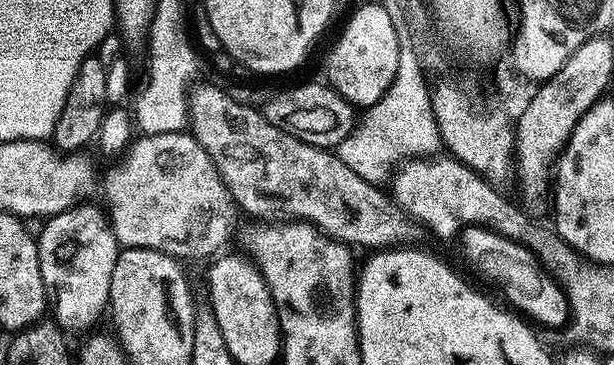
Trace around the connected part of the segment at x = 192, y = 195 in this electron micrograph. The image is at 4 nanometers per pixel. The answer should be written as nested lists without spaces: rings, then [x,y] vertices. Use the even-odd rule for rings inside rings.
[[[180,130],[167,134],[142,134],[131,141],[121,158],[122,162],[114,166],[114,183],[106,190],[106,198],[110,201],[108,221],[119,247],[155,250],[171,254],[179,260],[209,259],[223,249],[221,246],[229,238],[231,241],[236,215],[234,197],[218,175],[216,164],[212,164],[208,152],[204,152],[193,134]]]

